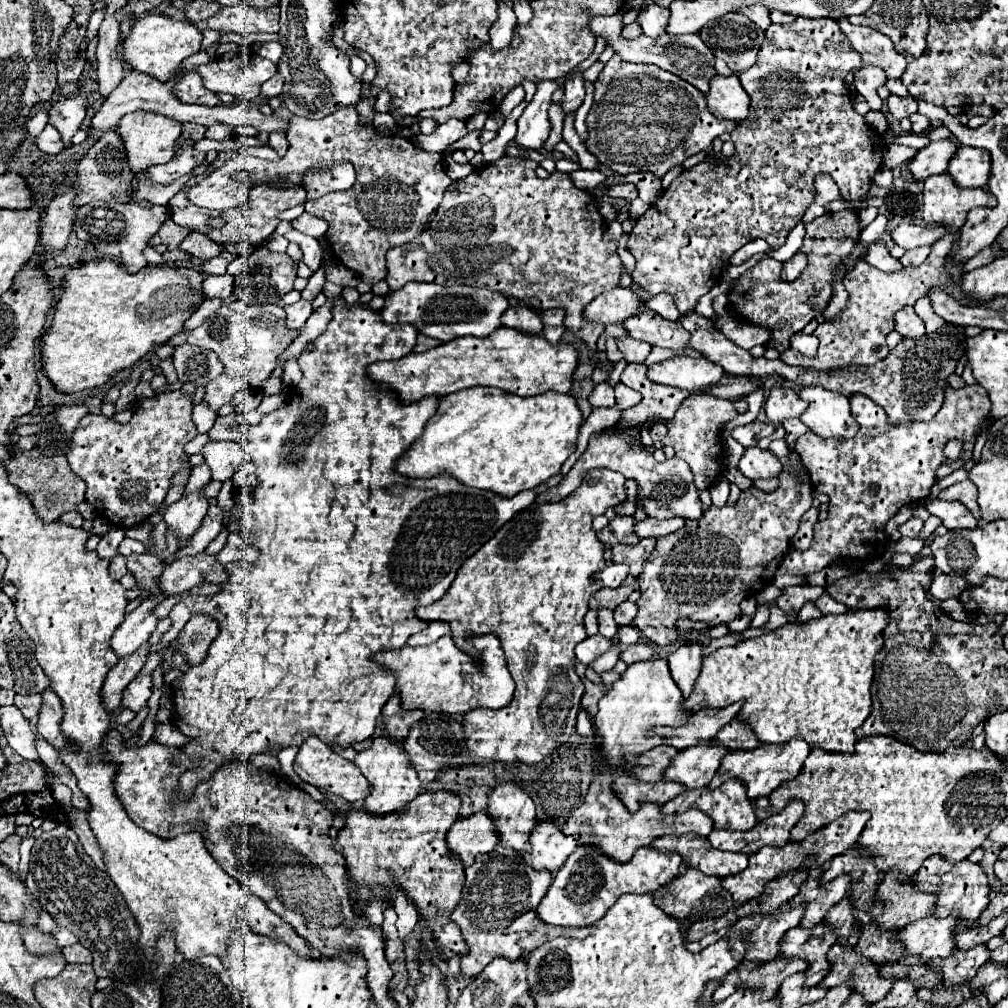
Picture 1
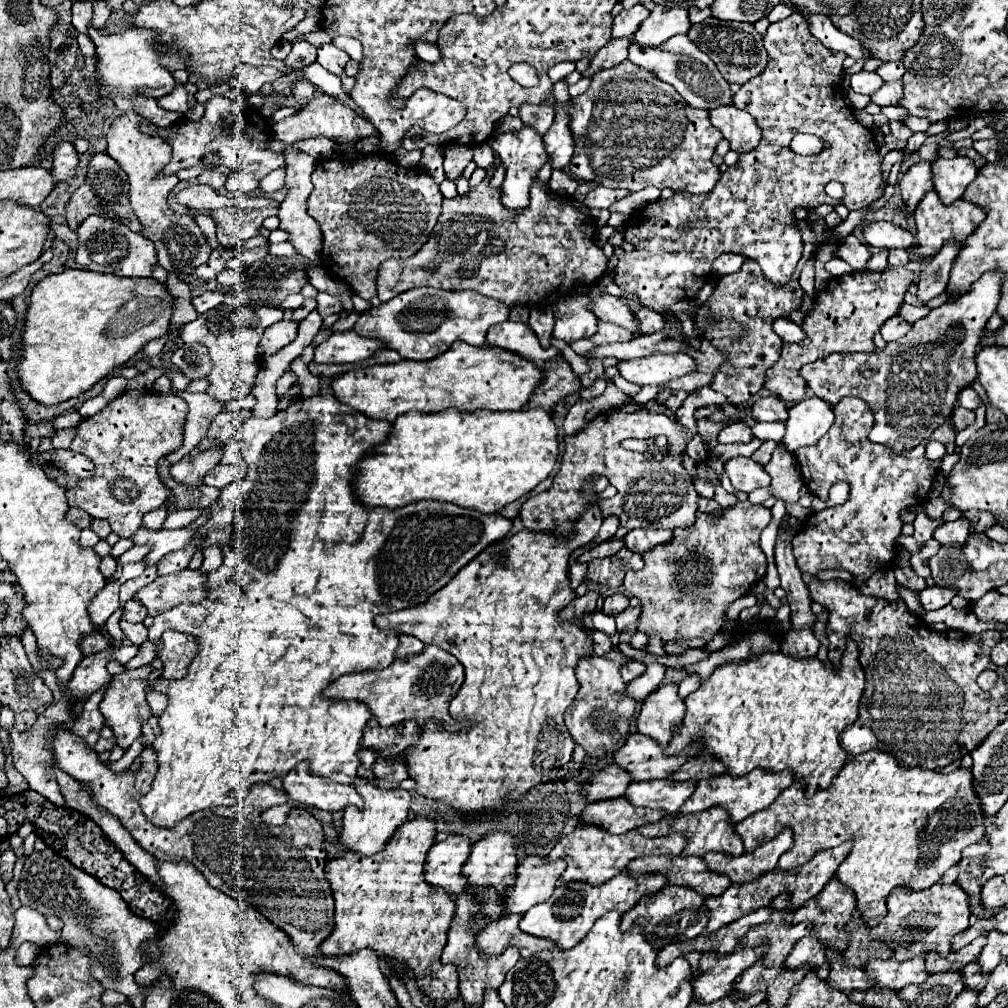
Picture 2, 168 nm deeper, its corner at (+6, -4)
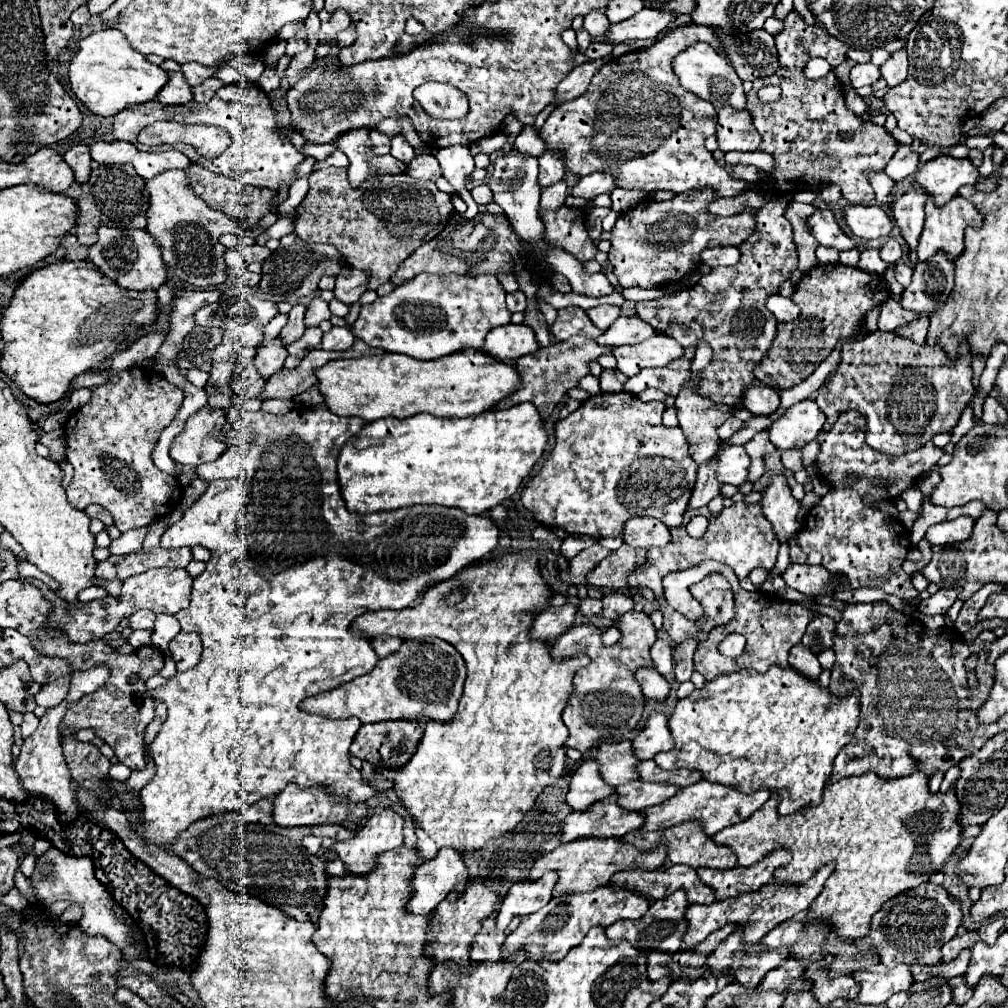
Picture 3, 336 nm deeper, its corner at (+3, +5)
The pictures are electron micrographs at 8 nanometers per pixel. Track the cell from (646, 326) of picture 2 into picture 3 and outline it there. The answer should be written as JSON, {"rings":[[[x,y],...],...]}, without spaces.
{"rings":[[[639,315],[631,317],[619,317],[597,341],[601,345],[625,345],[625,343],[641,343],[645,339],[651,339],[655,335],[655,329],[649,323],[643,323]]]}

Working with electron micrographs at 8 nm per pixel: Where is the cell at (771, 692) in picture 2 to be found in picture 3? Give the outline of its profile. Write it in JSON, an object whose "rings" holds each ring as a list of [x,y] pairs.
{"rings":[[[769,667],[767,673],[757,673],[757,671],[737,671],[737,673],[727,673],[727,675],[717,675],[713,681],[707,681],[703,689],[695,689],[689,697],[679,699],[677,707],[669,719],[669,729],[671,735],[675,737],[675,747],[667,753],[659,753],[655,755],[655,763],[661,765],[661,769],[679,769],[679,767],[687,767],[687,769],[699,769],[703,771],[703,777],[707,781],[715,781],[715,783],[723,783],[723,785],[733,785],[737,789],[741,789],[743,793],[751,793],[757,789],[769,789],[769,791],[777,791],[781,795],[781,803],[779,803],[779,813],[781,815],[789,815],[805,805],[817,805],[821,801],[821,793],[823,787],[827,783],[827,779],[831,777],[833,771],[833,761],[837,757],[837,753],[851,741],[851,735],[855,733],[859,725],[859,691],[853,691],[847,697],[837,697],[831,693],[829,687],[821,687],[821,683],[817,679],[807,679],[805,675],[801,675],[799,671],[795,671],[793,667]]]}

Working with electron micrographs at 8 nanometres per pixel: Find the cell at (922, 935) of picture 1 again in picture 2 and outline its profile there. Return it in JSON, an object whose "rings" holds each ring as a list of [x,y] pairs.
{"rings":[[[924,954],[916,956],[908,962],[896,962],[890,960],[872,960],[866,966],[866,972],[872,974],[876,980],[876,990],[902,990],[908,984],[922,984],[928,978],[928,972],[924,970]]]}

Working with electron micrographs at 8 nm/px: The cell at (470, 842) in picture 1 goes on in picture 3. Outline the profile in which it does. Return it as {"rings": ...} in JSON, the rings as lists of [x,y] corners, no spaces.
{"rings":[[[445,847],[435,859],[421,863],[415,871],[413,889],[415,895],[409,901],[407,909],[411,913],[429,913],[433,911],[451,891],[463,891],[467,883],[465,857],[455,849]]]}

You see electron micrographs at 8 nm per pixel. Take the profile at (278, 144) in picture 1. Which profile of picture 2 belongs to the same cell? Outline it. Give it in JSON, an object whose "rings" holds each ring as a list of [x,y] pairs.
{"rings":[[[276,170],[272,174],[268,174],[262,182],[260,182],[260,190],[262,192],[276,192],[284,188],[284,172],[286,170]]]}

